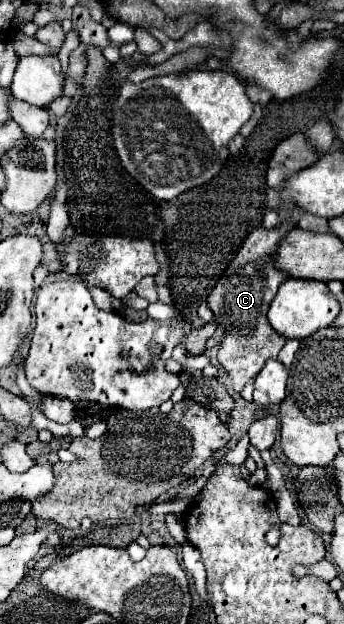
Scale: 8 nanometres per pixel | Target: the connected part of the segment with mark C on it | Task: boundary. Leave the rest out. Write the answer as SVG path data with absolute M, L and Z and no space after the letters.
M283 223L279 229L255 229L245 239L241 251L207 297L209 309L215 315L215 323L225 329L217 359L229 375L231 387L237 393L241 393L243 387L257 377L267 359L277 359L277 353L285 345L285 337L277 335L277 331L273 331L273 327L269 325L267 309L279 289L279 283L287 279L287 273L273 267L271 251L277 247L281 237L285 237L287 231L293 227L293 223Z

